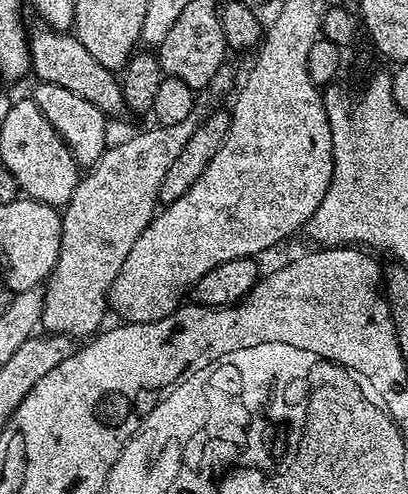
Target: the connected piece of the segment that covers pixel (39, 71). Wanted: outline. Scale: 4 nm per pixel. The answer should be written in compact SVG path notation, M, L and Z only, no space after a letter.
M39 26L39 31L31 30L28 38L30 41L30 65L35 80L60 85L84 97L84 101L92 101L108 117L114 117L127 110L125 97L122 95L121 82L116 78L115 72L109 71L84 45L80 45L78 36L73 33L56 31L52 27Z

